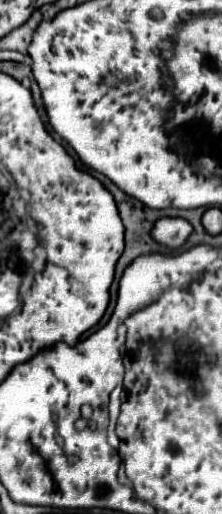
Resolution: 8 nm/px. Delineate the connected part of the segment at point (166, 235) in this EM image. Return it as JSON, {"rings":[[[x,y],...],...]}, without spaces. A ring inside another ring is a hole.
{"rings":[[[160,218],[152,226],[150,236],[158,244],[162,244],[162,246],[166,246],[170,250],[176,250],[176,248],[180,248],[186,242],[190,232],[192,232],[192,226],[184,218]]]}

